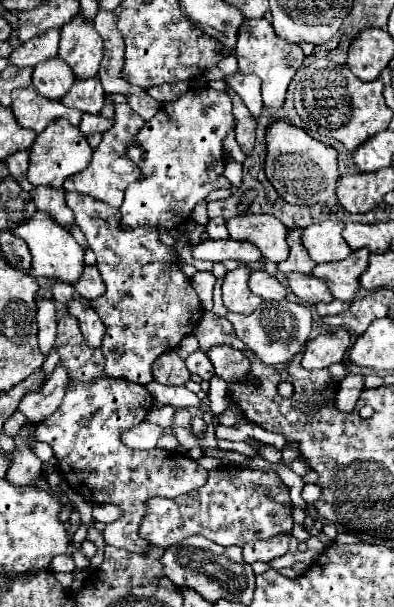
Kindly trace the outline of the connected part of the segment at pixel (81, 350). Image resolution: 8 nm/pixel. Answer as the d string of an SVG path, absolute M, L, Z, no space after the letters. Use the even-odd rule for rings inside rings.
M69 314L59 320L57 348L61 362L69 370L69 386L59 410L37 426L37 440L47 442L53 448L55 458L63 462L63 476L87 502L117 504L123 510L123 518L107 524L103 532L105 542L109 546L141 554L145 548L141 548L139 522L143 520L143 514L147 514L147 498L177 498L187 494L203 486L209 472L195 460L169 450L155 448L151 452L127 452L127 446L123 446L119 436L137 422L143 422L151 410L153 398L147 388L123 378L107 378L107 374L103 374L101 350L93 348L93 356L89 356L91 350L83 342L79 324ZM83 466L85 470L77 470Z

